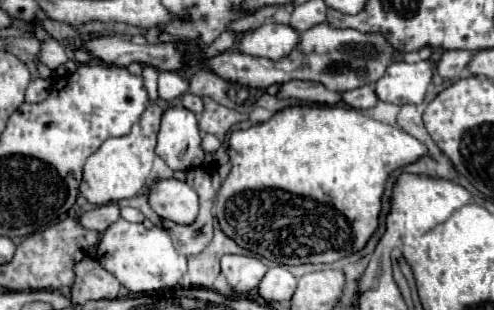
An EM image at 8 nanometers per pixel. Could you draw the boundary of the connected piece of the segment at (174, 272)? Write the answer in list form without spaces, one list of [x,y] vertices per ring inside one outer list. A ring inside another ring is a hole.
[[[119,219],[117,223],[113,223],[101,235],[101,243],[97,247],[99,263],[109,273],[113,273],[117,277],[117,281],[131,293],[147,293],[147,291],[157,291],[157,289],[207,289],[207,287],[193,287],[187,283],[185,275],[189,271],[189,257],[191,256],[181,255],[173,247],[173,241],[165,229],[161,229],[161,227],[145,229],[141,223],[129,223],[125,219]],[[185,260],[187,267],[185,267]],[[175,285],[177,286],[175,287]]]

